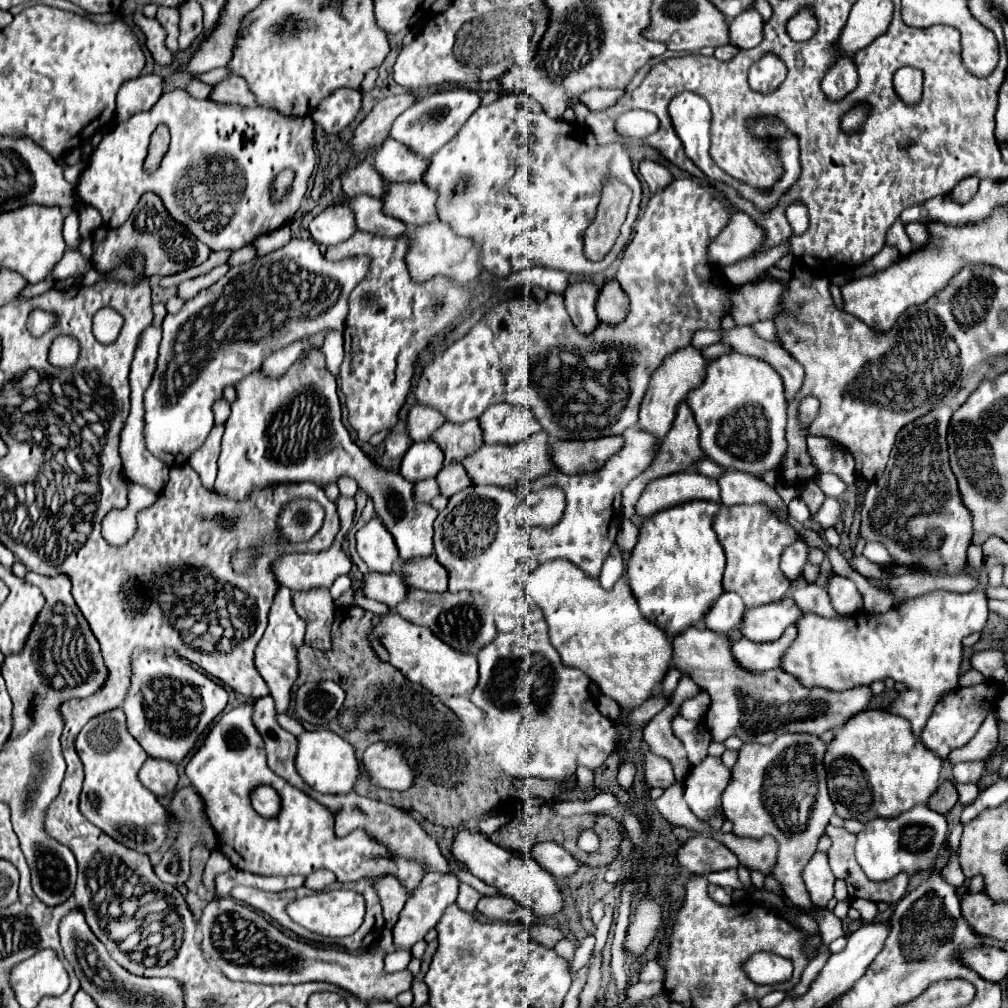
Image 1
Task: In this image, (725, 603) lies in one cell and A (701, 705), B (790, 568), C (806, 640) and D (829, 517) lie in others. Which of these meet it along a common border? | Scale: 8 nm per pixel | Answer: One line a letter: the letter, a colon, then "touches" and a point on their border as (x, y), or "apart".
A: apart
B: apart
C: apart
D: apart

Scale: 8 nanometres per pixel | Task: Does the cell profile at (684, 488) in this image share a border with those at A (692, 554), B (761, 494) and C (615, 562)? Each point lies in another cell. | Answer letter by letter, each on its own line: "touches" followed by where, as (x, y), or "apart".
A: touches (682, 503)
B: touches (720, 490)
C: apart

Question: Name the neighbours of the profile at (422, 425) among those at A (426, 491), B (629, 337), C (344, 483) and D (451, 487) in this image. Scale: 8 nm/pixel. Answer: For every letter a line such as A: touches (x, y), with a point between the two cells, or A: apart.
A: apart
B: touches (434, 407)
C: apart
D: apart

